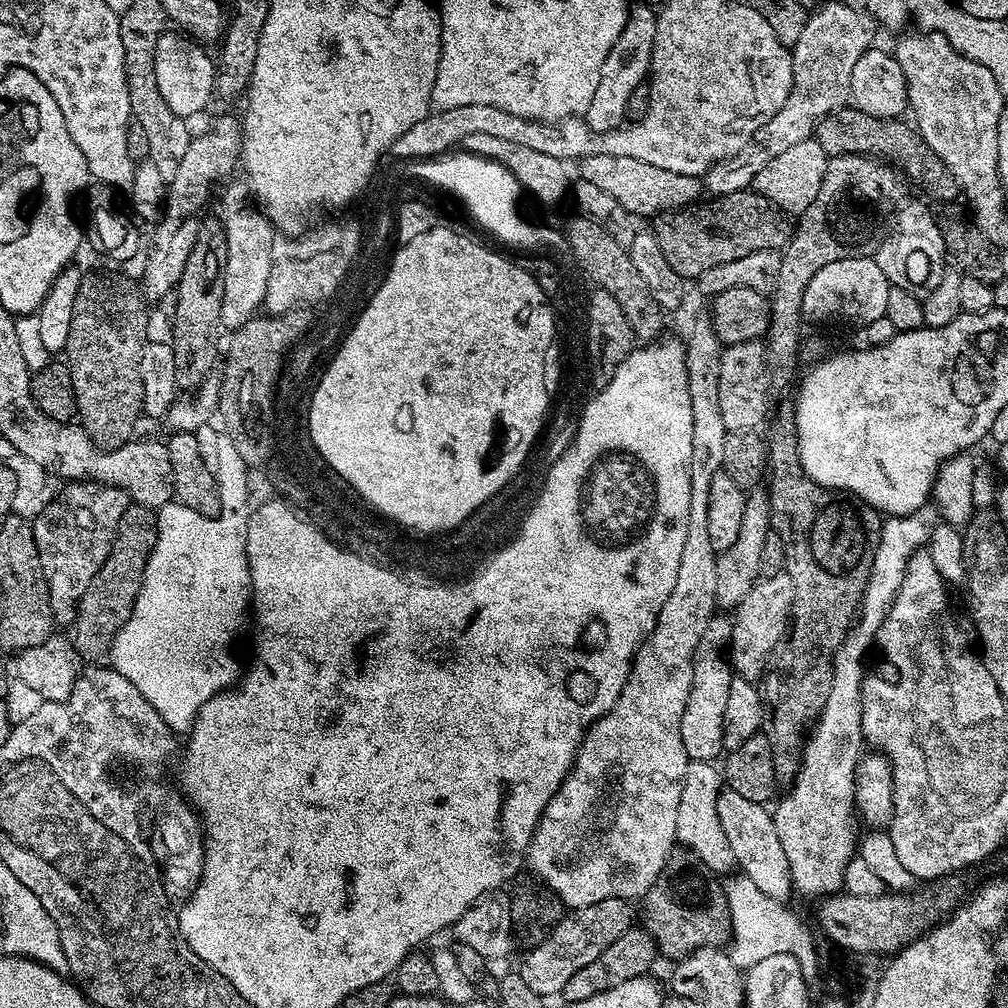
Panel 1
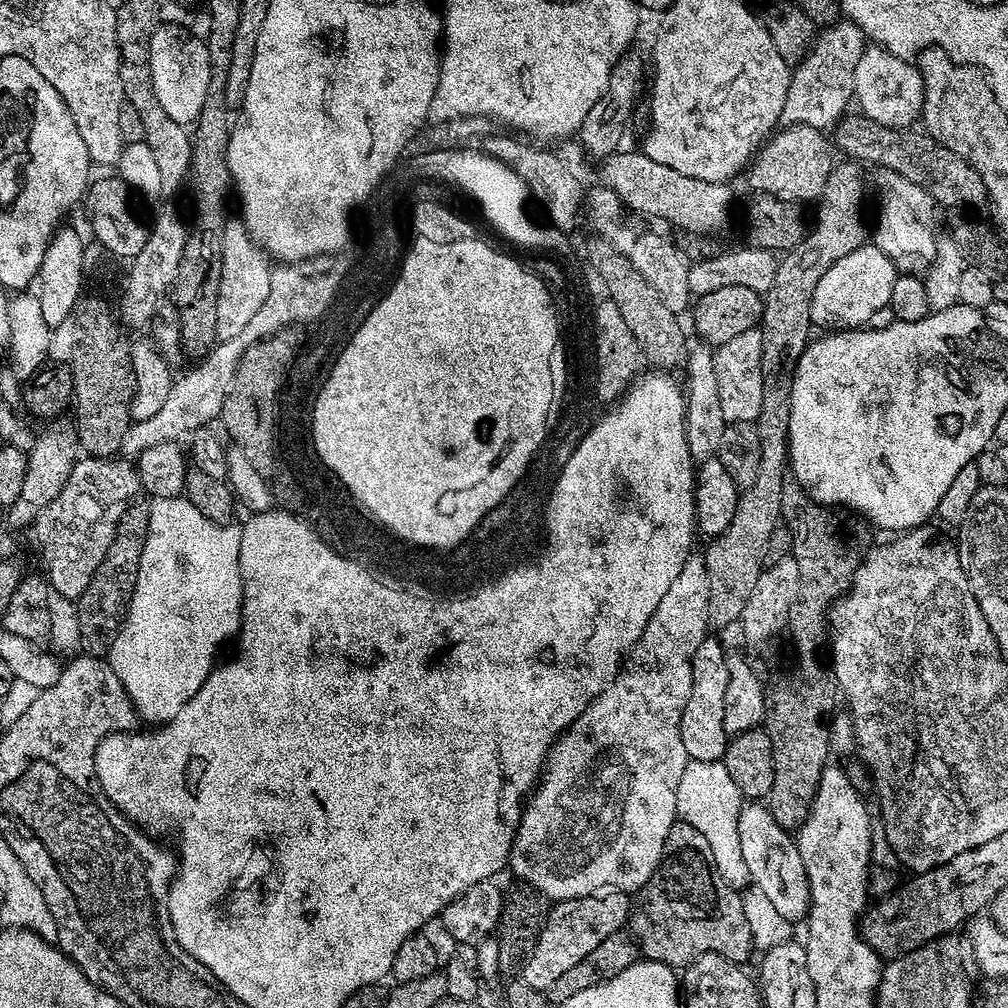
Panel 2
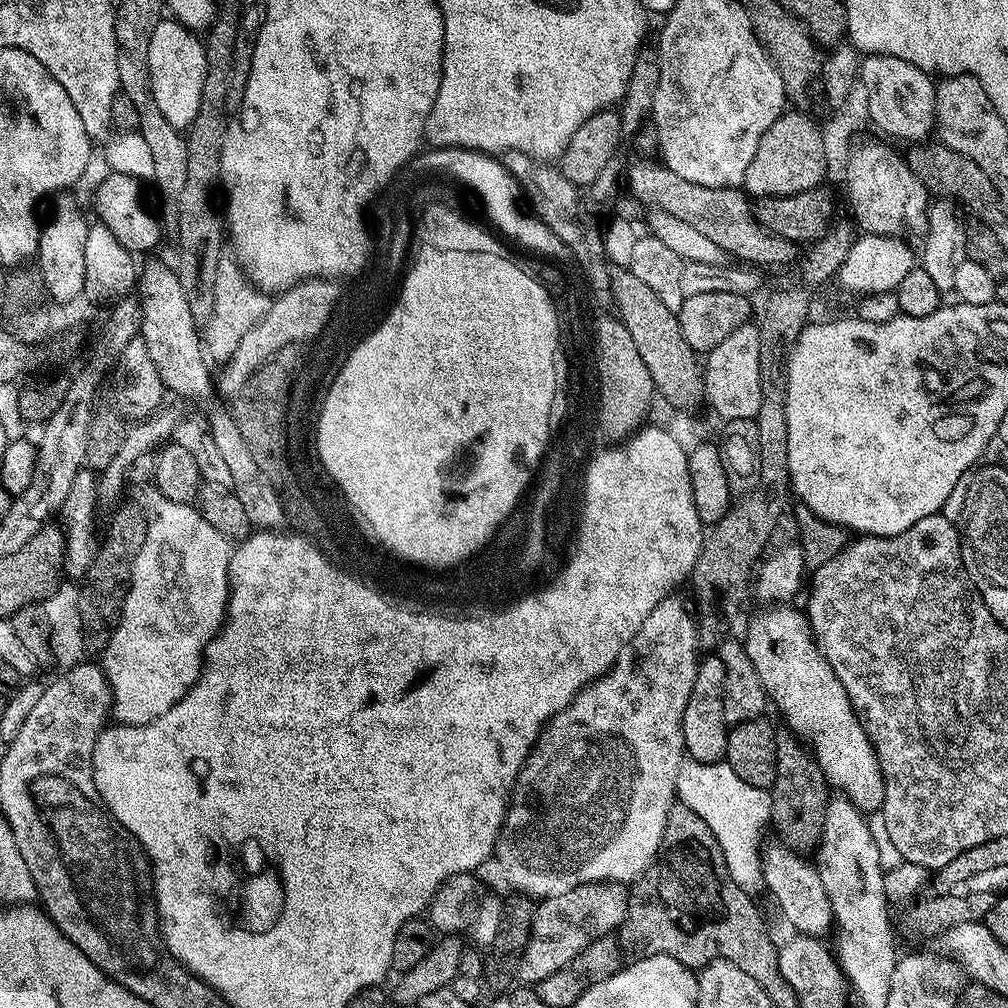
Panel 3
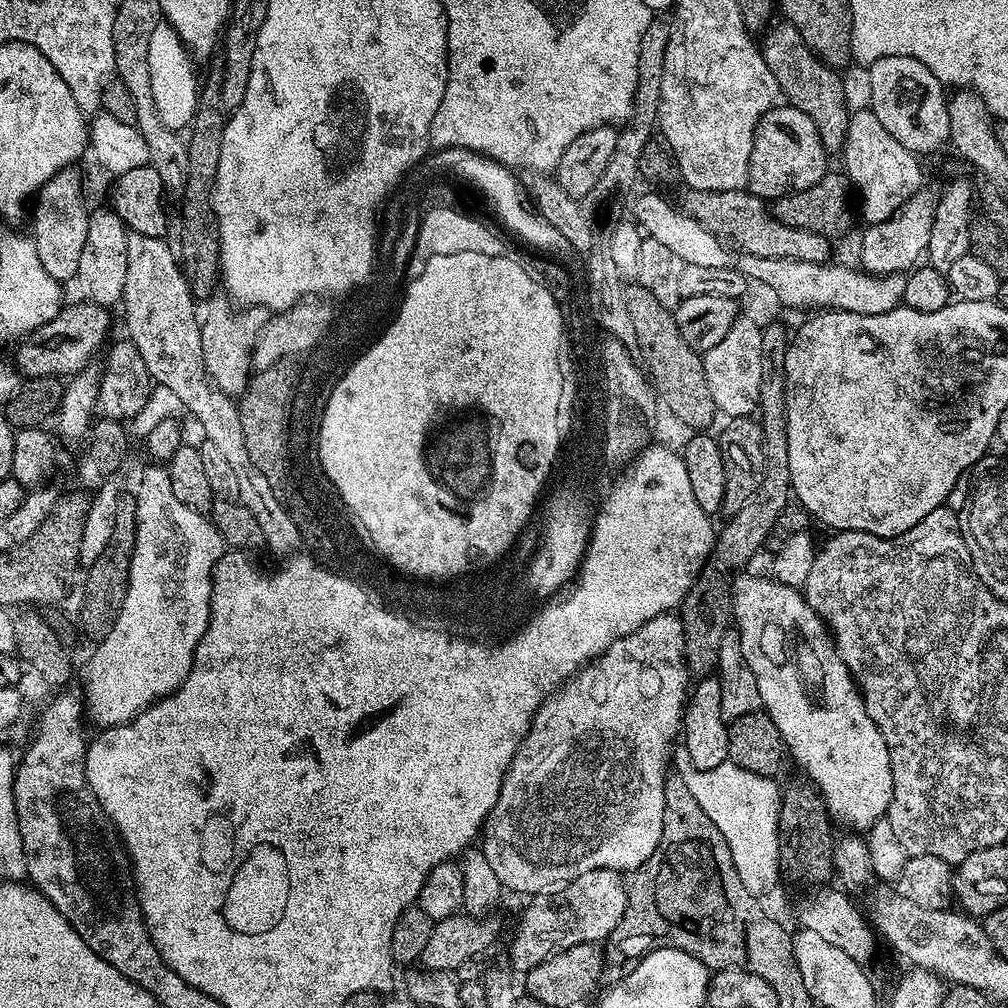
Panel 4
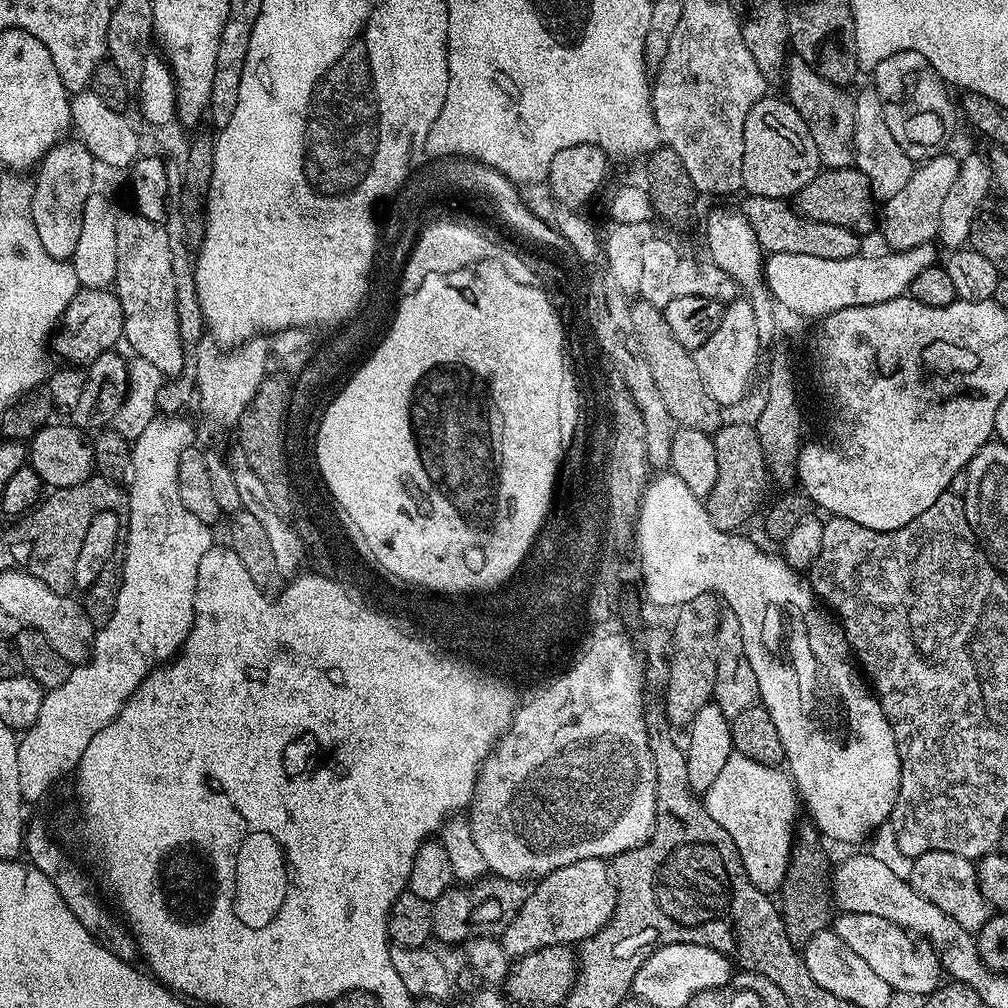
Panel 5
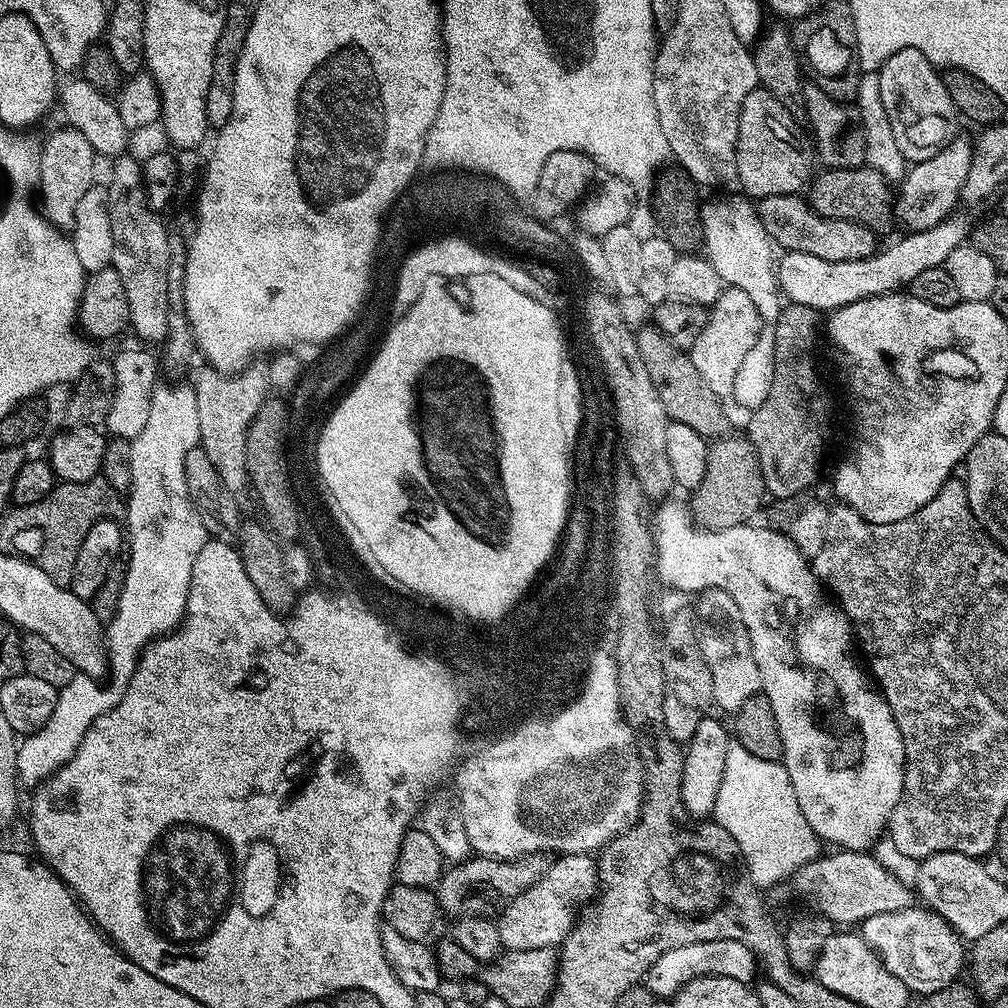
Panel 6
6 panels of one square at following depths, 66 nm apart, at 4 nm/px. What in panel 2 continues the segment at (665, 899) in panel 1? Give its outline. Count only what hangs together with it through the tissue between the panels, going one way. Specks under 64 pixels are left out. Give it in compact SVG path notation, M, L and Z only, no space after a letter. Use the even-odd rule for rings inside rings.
M683 822L673 824L670 834L666 838L666 846L664 847L664 856L660 859L660 865L654 870L654 874L648 881L641 886L639 892L635 893L634 903L630 908L630 935L636 941L636 947L639 955L646 960L657 960L663 964L669 964L674 970L683 970L688 965L693 964L702 954L718 954L727 960L733 960L735 964L743 965L744 959L751 952L754 952L752 943L752 935L750 934L750 926L746 922L746 910L744 909L744 897L737 889L732 888L721 878L720 873L714 867L714 854L710 854L710 844L706 842L706 838L702 838L702 834L698 834L698 830L694 830L694 826Z

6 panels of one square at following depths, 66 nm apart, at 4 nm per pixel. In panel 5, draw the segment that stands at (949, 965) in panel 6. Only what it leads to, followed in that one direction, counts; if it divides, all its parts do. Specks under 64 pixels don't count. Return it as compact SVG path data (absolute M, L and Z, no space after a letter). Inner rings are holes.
M857 912L839 913L833 919L832 930L836 936L842 938L846 946L854 952L858 957L866 962L866 966L881 978L882 982L890 985L893 993L900 994L905 992L908 996L920 996L919 998L927 997L928 993L936 991L942 983L942 965L939 955L935 951L929 950L927 947L916 949L911 944L909 933L897 924L889 924L888 920L881 918L878 914L858 914Z

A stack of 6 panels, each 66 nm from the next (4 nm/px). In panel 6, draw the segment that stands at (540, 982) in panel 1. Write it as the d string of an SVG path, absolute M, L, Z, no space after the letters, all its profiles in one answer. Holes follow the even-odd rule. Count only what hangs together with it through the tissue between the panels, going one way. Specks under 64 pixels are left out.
M557 855L556 860L545 867L542 875L525 887L498 916L500 943L508 950L534 950L535 948L556 948L564 943L569 930L578 919L576 903L591 901L598 892L596 860L591 855Z

